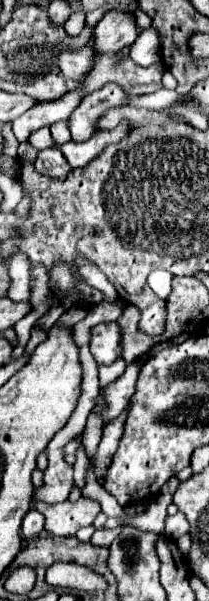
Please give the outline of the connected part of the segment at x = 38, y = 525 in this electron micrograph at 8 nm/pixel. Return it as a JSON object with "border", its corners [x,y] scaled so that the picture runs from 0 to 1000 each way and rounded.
{"border":[[[148,837],[148,847],[139,847],[139,854],[110,860],[110,874],[100,874],[100,884],[110,884],[110,890],[139,897],[139,894],[158,894],[158,890],[187,890],[196,884],[206,884],[206,867],[215,867],[215,860],[167,847],[167,840]]]}

